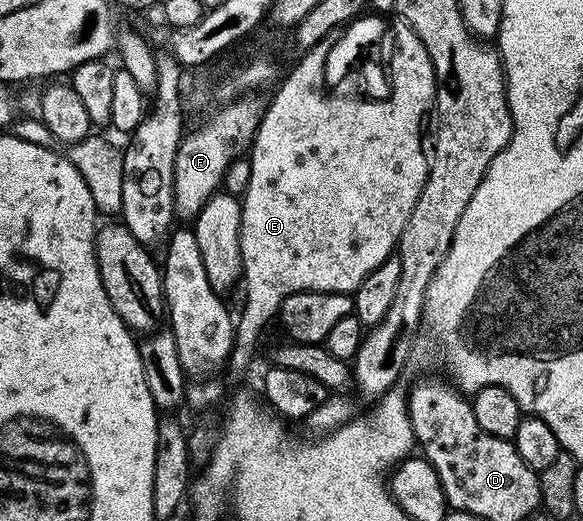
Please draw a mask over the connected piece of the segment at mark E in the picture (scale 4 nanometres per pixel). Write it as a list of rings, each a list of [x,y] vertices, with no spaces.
[[[397,24],[394,40],[398,43],[395,55],[396,72],[396,94],[392,95],[392,101],[388,105],[367,105],[359,106],[360,101],[342,101],[337,104],[330,104],[328,97],[320,94],[321,80],[324,78],[324,55],[326,52],[323,44],[318,44],[311,51],[305,52],[304,57],[292,69],[292,74],[279,82],[280,90],[272,97],[272,102],[267,102],[264,110],[264,117],[260,120],[260,126],[256,132],[256,137],[252,141],[250,150],[250,160],[252,170],[250,171],[250,183],[242,195],[240,206],[240,242],[242,243],[242,263],[244,264],[244,276],[242,278],[242,290],[248,298],[244,301],[244,314],[238,317],[238,324],[235,326],[235,348],[233,348],[226,362],[226,377],[232,383],[240,382],[246,375],[248,367],[256,357],[256,340],[260,337],[260,332],[264,329],[264,324],[268,320],[275,318],[280,312],[280,305],[290,295],[295,293],[347,293],[355,294],[356,288],[366,279],[374,267],[378,267],[388,257],[397,252],[400,236],[410,219],[410,211],[414,211],[414,203],[418,203],[418,195],[422,195],[422,187],[428,178],[428,167],[430,164],[429,154],[424,153],[424,141],[420,138],[420,128],[424,125],[424,116],[429,116],[436,100],[436,72],[432,66],[430,55],[418,39],[418,35],[407,25]]]

